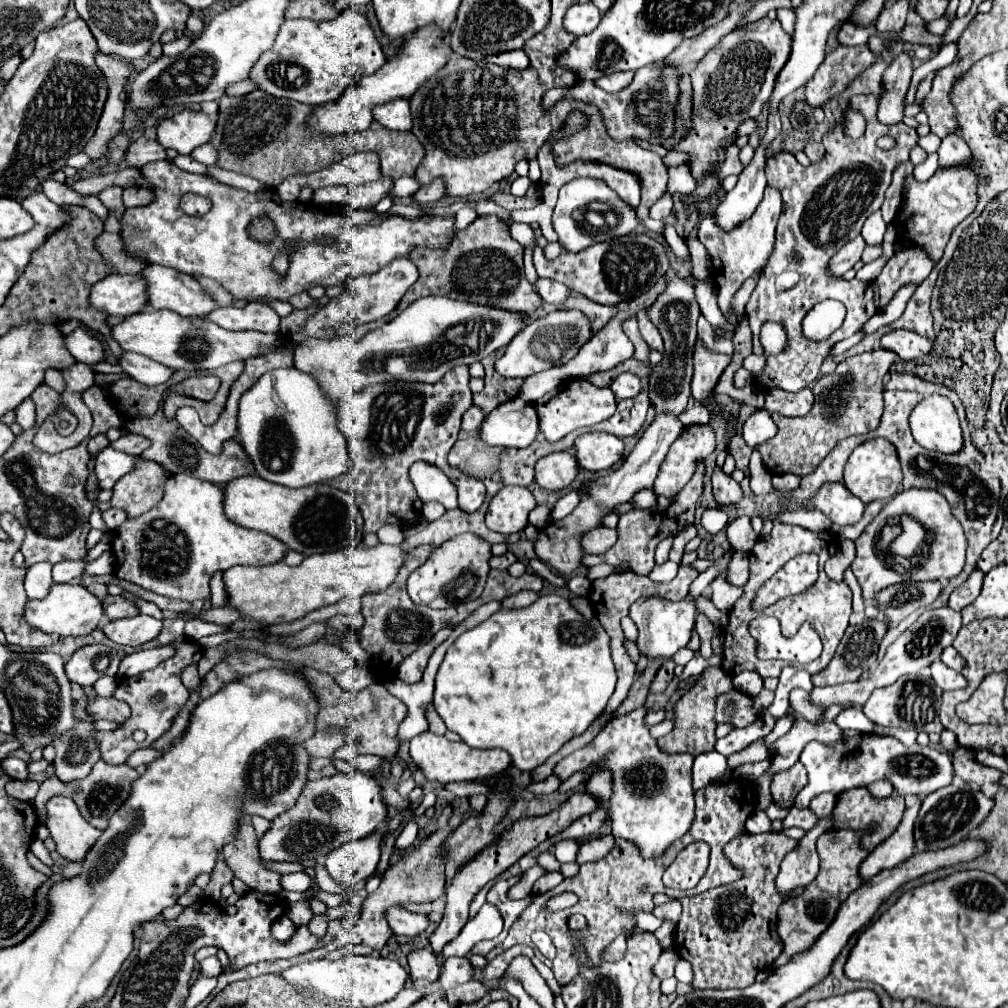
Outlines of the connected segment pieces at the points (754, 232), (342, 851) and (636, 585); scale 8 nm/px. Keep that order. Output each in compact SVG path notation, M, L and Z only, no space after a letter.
M768 186L766 192L764 192L764 200L756 208L752 218L748 218L744 224L740 224L732 232L720 230L714 224L714 216L712 214L700 220L698 240L702 240L702 244L706 246L710 258L712 258L712 266L714 266L714 276L712 278L714 278L714 284L718 286L718 306L722 310L724 318L730 320L732 326L742 320L742 314L734 314L732 312L732 298L750 276L764 272L766 262L768 262L768 258L774 252L774 232L776 232L776 222L778 222L780 212L782 212L780 192Z
M380 832L366 836L366 840L348 842L326 856L324 868L332 880L352 890L360 880L366 880L374 874L380 860L380 844Z
M680 564L680 570L678 570L678 576L672 580L672 582L666 582L666 584L660 584L660 582L652 582L648 576L638 576L634 572L624 572L624 574L612 574L612 576L606 576L606 578L598 578L592 582L592 588L590 588L590 594L588 594L588 600L590 604L594 606L596 610L596 616L600 620L600 624L604 626L604 630L608 632L610 636L610 648L612 648L612 658L614 658L614 664L616 664L616 672L618 672L618 682L616 682L616 690L606 706L606 712L614 712L622 702L624 698L628 696L628 690L634 682L634 676L636 676L636 664L630 660L626 648L624 648L624 632L620 628L620 620L628 614L628 606L632 602L636 602L638 598L642 596L662 596L666 600L682 600L686 594L688 594L688 586L694 582L694 578L698 576L696 570L692 570L690 566L686 564Z

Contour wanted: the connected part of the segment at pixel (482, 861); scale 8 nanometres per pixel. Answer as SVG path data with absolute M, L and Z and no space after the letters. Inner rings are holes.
M576 792L574 796L570 796L568 802L564 802L558 810L546 814L546 816L538 816L538 818L520 818L518 822L514 822L510 826L510 830L500 838L496 840L494 844L490 844L488 848L484 848L484 852L480 852L480 856L476 856L476 860L468 862L464 868L460 868L456 872L456 876L452 878L452 884L446 886L446 912L444 912L444 918L442 922L438 924L438 928L434 930L434 934L430 936L430 946L434 950L434 954L438 956L440 962L444 962L444 956L442 956L442 948L454 940L460 930L464 928L464 924L468 922L468 906L472 902L472 898L476 896L476 892L490 880L494 880L496 876L500 876L506 868L510 868L516 860L520 860L520 856L524 856L526 852L530 852L532 848L536 848L540 842L544 842L546 838L562 832L564 828L568 828L576 818L584 816L584 814L590 814L594 810L598 810L600 804L588 794L588 792Z

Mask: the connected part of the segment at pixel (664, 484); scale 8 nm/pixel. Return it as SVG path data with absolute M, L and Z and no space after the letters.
M710 424L688 426L682 436L670 446L658 478L654 482L654 492L666 498L676 496L696 472L700 460L706 460L716 448L714 430Z

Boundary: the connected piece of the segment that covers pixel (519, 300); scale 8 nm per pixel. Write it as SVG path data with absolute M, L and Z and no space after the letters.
M478 216L468 228L456 232L450 248L446 250L416 248L410 254L410 260L420 270L420 278L386 318L382 318L380 322L370 322L362 326L340 326L338 334L350 336L352 340L362 340L364 334L374 330L378 324L392 320L394 316L398 316L404 308L408 308L414 300L422 296L448 296L456 300L524 312L530 318L542 302L534 286L524 276L522 256L524 256L524 248L510 236L508 224L504 224L498 216Z

